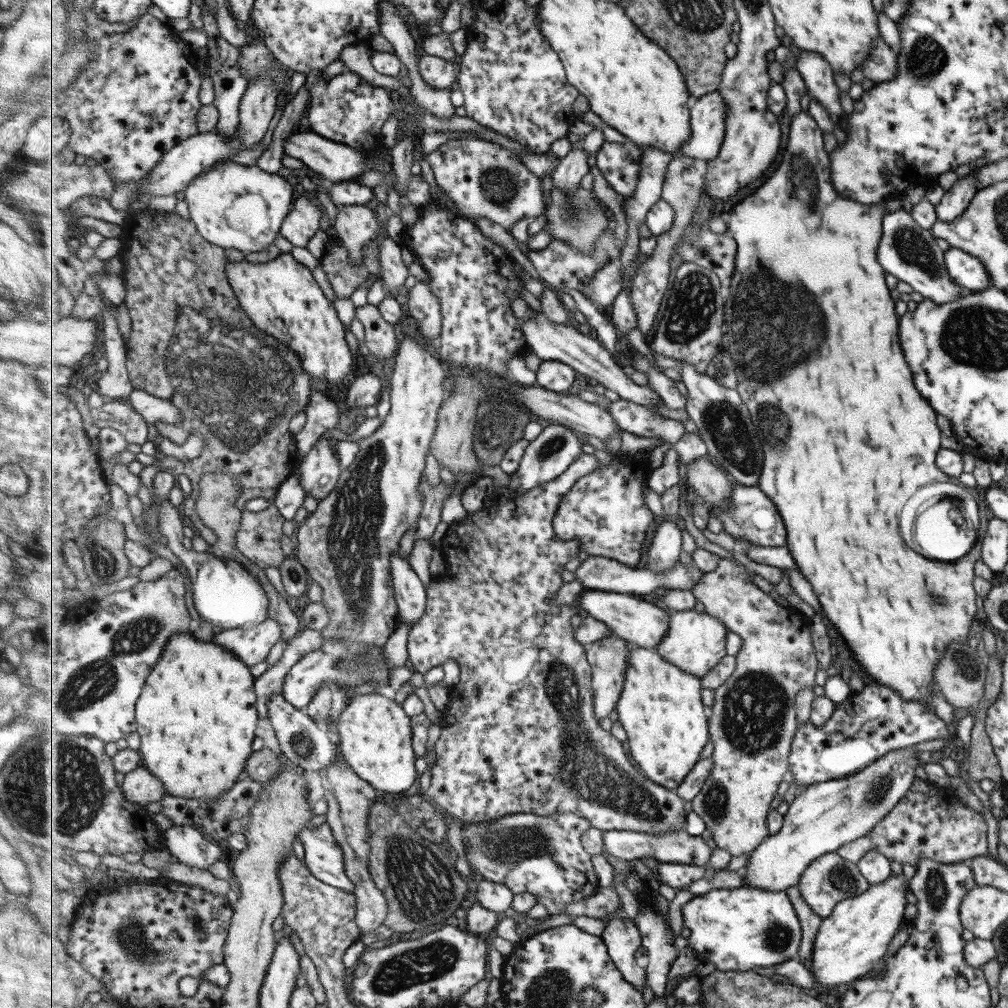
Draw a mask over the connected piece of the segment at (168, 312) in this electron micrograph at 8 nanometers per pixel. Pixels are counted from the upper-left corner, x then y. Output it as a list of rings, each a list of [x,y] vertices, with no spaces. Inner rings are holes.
[[[153,209],[142,214],[133,214],[123,226],[120,241],[123,246],[119,254],[122,255],[125,266],[123,278],[127,288],[123,307],[132,318],[131,335],[126,341],[126,365],[130,381],[133,387],[171,400],[181,409],[185,417],[181,425],[154,423],[159,434],[176,444],[185,444],[189,440],[191,430],[199,430],[207,436],[208,447],[205,447],[203,454],[185,463],[184,474],[190,479],[192,491],[185,496],[180,508],[183,517],[208,545],[213,545],[218,540],[217,535],[203,523],[196,505],[201,480],[211,473],[233,473],[244,485],[241,505],[244,501],[249,502],[251,498],[264,498],[270,502],[266,509],[258,512],[241,507],[243,525],[238,532],[237,547],[261,568],[267,570],[267,567],[277,567],[281,570],[281,565],[288,558],[281,550],[283,524],[286,519],[273,500],[281,484],[295,474],[302,464],[299,446],[290,423],[299,412],[307,410],[309,398],[312,397],[312,376],[303,368],[299,353],[253,323],[229,283],[225,250],[206,240],[198,232],[193,220],[185,219],[174,211],[161,213]],[[184,258],[197,264],[197,275],[190,280],[179,272],[178,263]]]

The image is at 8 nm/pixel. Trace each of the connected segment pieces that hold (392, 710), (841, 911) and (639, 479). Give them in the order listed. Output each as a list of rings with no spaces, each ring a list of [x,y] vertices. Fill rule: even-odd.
[[[377,692],[355,695],[353,701],[338,715],[338,734],[336,740],[344,755],[346,762],[357,772],[356,774],[366,782],[369,782],[378,792],[390,794],[390,796],[402,796],[410,793],[411,786],[420,778],[415,766],[416,750],[413,747],[413,728],[411,717],[405,714],[401,704],[385,698]]]
[[[890,872],[887,879],[868,884],[860,895],[845,898],[836,904],[831,914],[822,919],[818,926],[807,963],[811,975],[820,986],[829,988],[851,983],[880,964],[893,935],[905,922],[905,894],[909,891],[908,885],[903,883],[902,874]]]
[[[648,453],[623,458],[615,455],[611,464],[599,464],[593,474],[581,478],[557,510],[555,533],[565,541],[581,539],[589,556],[614,558],[627,566],[637,567],[643,554],[641,550],[647,542],[645,532],[655,522],[655,515],[645,504],[643,496],[643,490],[649,488],[646,480],[650,470],[643,468],[647,466],[645,456]]]

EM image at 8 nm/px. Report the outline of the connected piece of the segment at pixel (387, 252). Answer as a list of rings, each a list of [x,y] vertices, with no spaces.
[[[386,237],[381,242],[380,258],[382,262],[381,280],[388,287],[388,296],[400,296],[399,288],[404,286],[407,276],[410,275],[409,268],[405,266],[405,260],[401,256],[400,244]]]

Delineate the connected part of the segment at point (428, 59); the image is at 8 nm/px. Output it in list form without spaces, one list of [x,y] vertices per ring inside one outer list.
[[[433,55],[420,57],[419,70],[423,80],[435,90],[447,90],[458,80],[462,66],[462,55],[457,55],[457,62]]]

